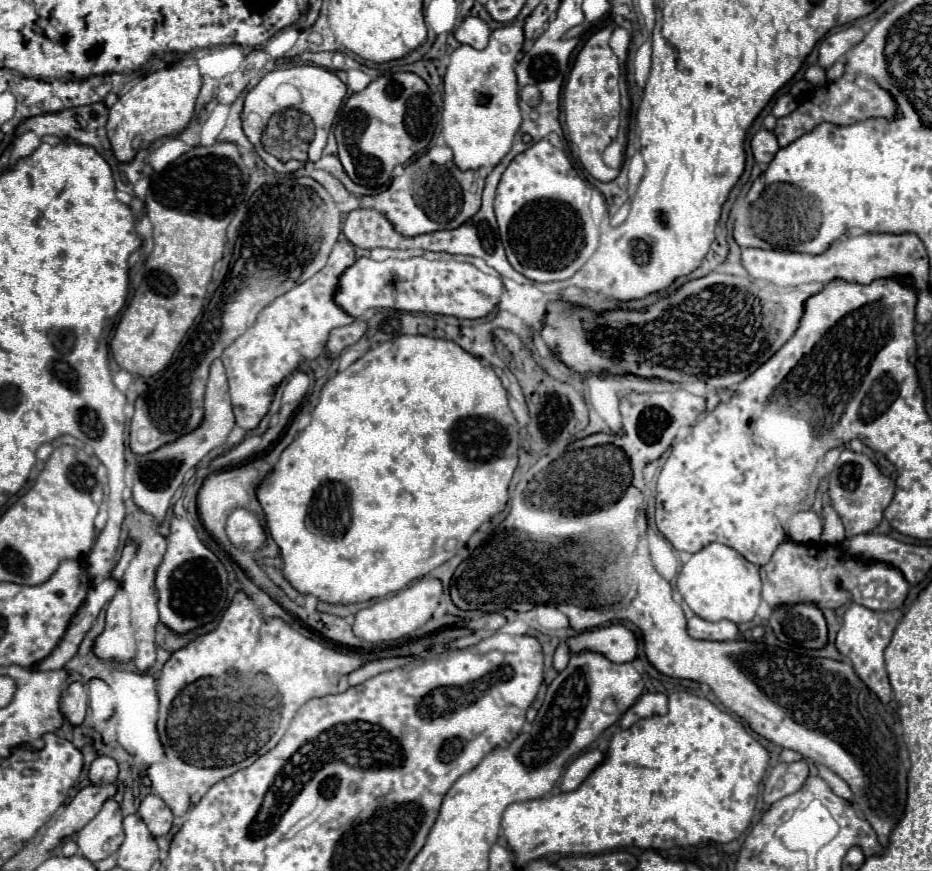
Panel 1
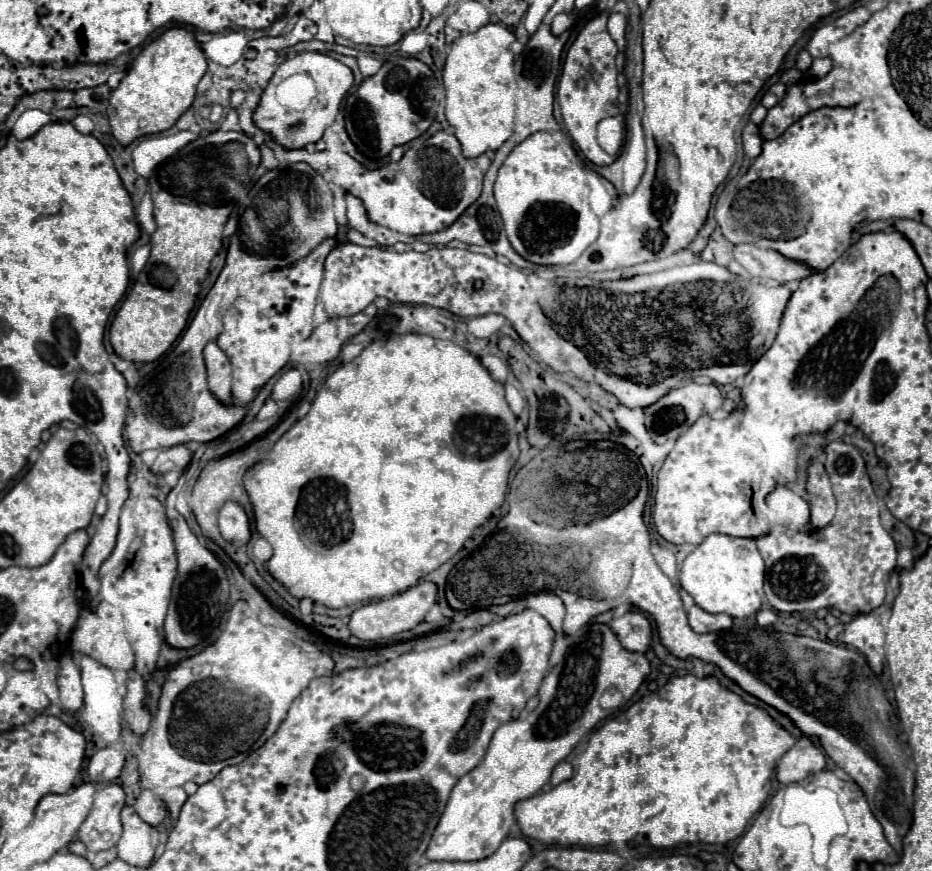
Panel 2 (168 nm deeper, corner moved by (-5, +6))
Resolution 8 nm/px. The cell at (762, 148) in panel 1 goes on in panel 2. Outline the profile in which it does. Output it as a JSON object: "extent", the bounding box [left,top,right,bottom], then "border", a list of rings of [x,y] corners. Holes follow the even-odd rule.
{"extent":[742,122,762,158],"border":[[[748,122],[742,130],[742,146],[744,146],[744,152],[746,156],[750,158],[756,158],[760,154],[760,146],[762,146],[762,138],[760,138],[760,130],[756,124]]]}

